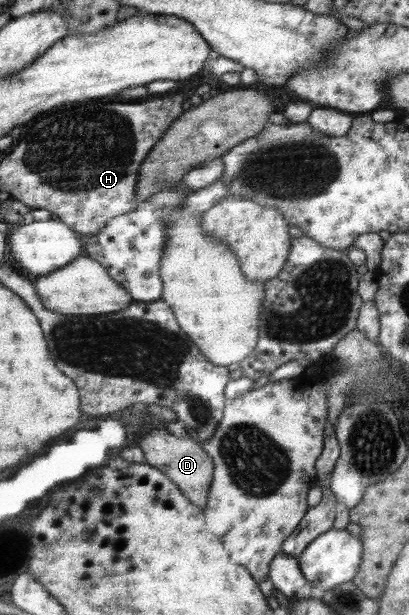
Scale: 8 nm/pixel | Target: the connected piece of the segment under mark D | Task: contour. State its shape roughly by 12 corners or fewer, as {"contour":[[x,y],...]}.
{"contour":[[143,427],[144,463],[202,510],[214,466],[187,436]]}

